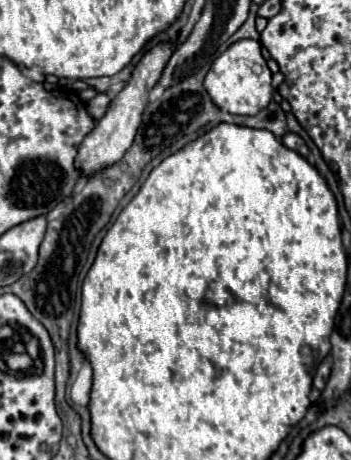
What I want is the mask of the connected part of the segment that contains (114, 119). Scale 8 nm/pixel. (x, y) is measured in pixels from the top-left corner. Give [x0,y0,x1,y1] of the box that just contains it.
[75,43,173,175]

